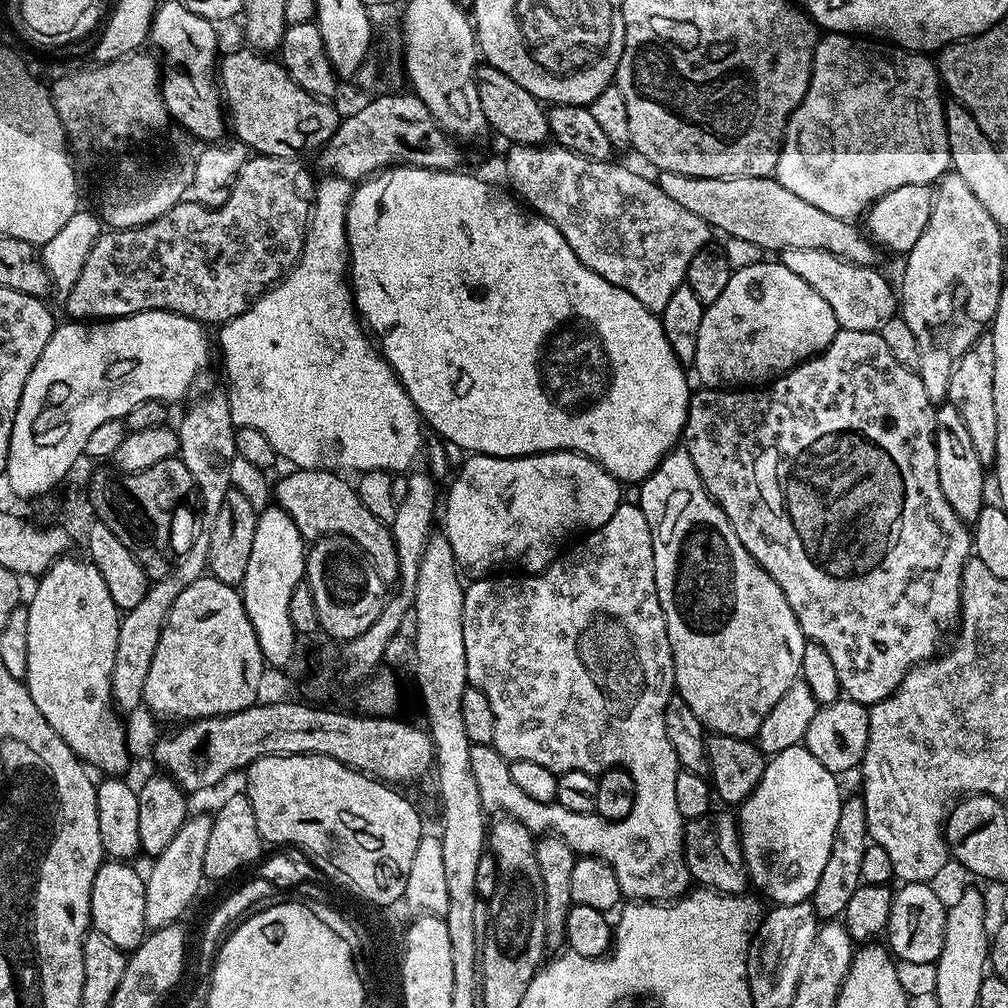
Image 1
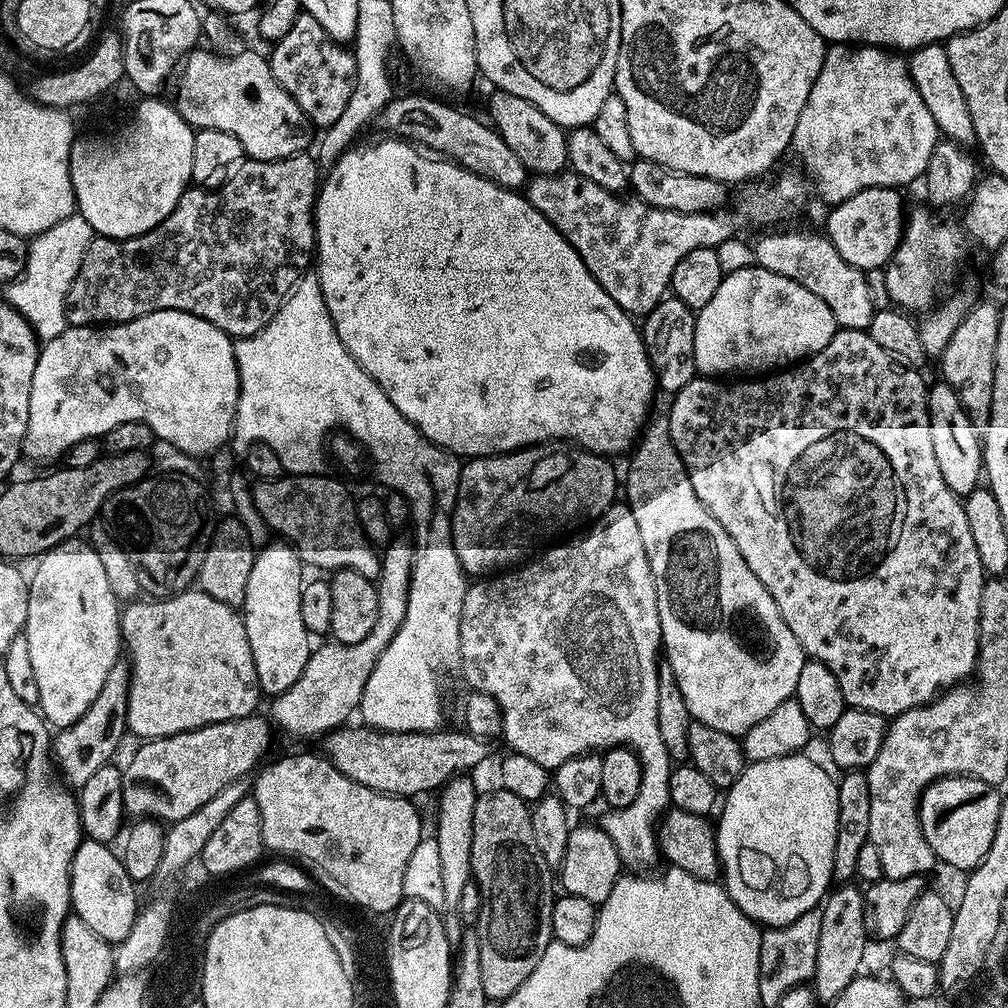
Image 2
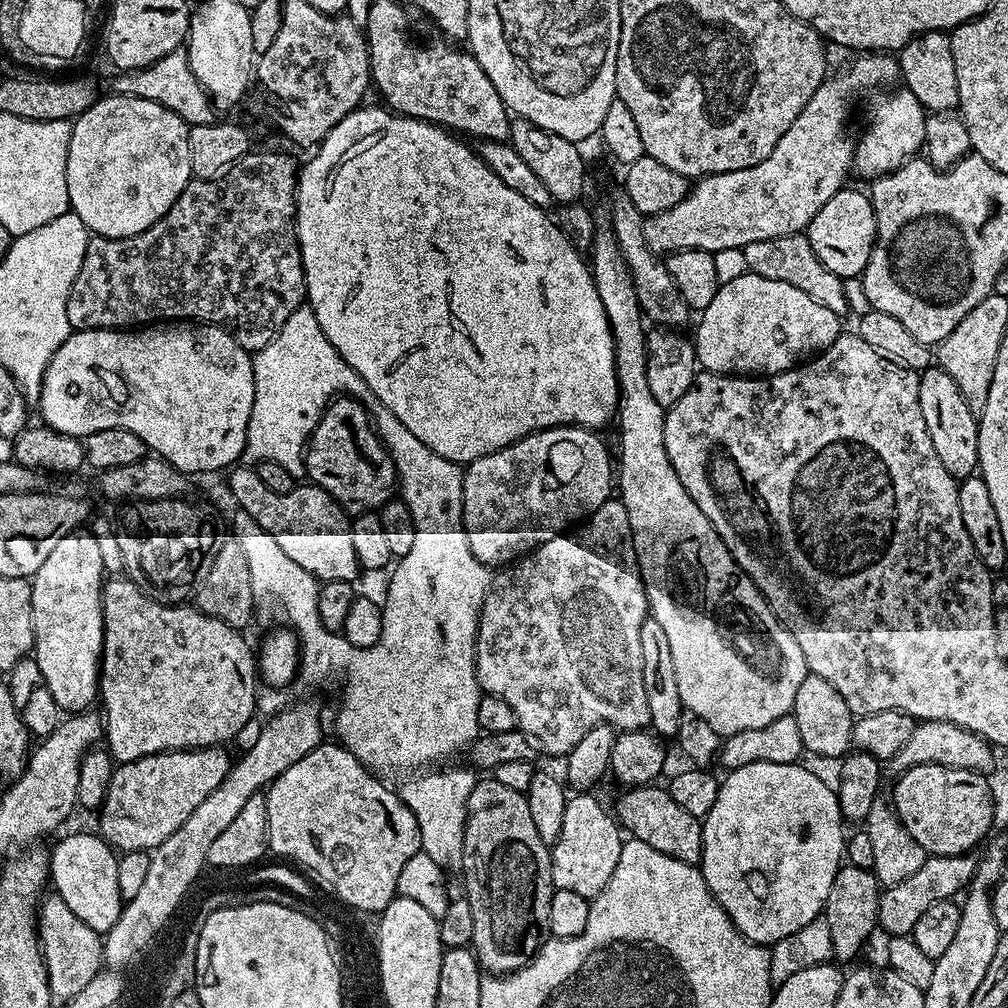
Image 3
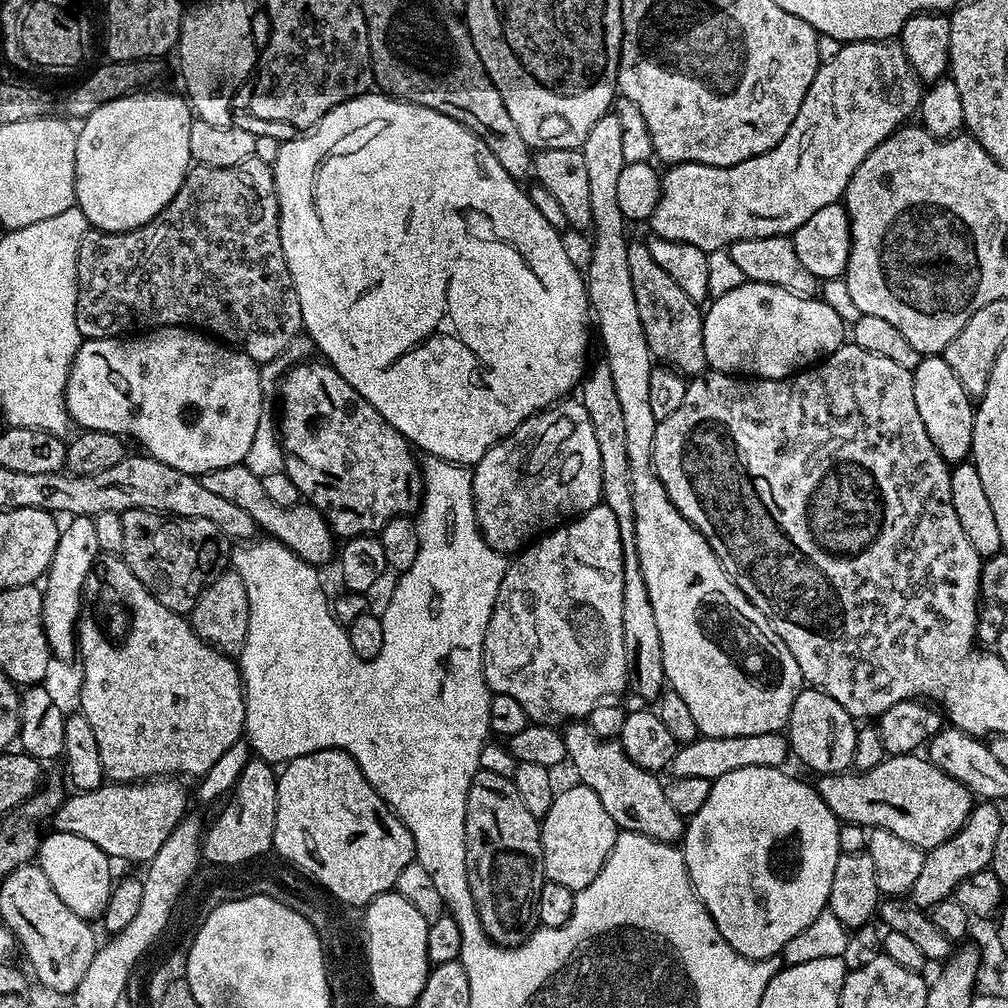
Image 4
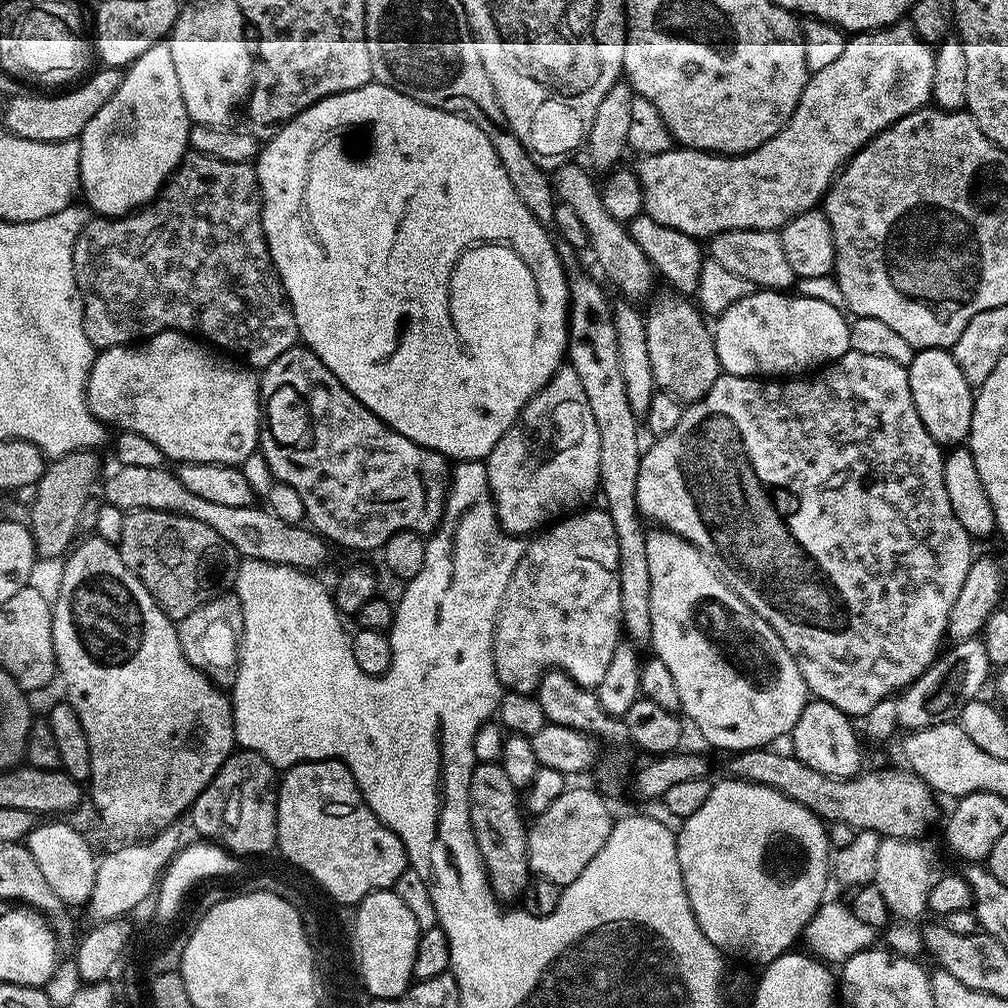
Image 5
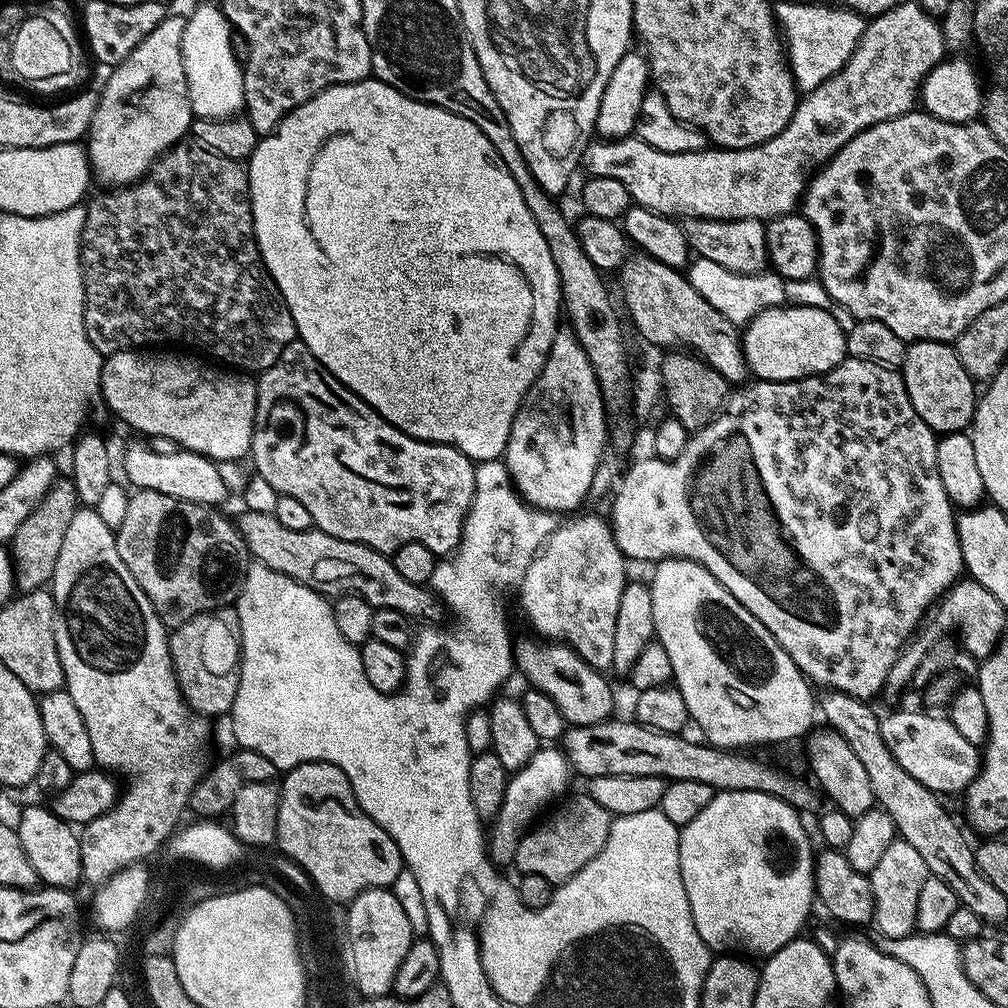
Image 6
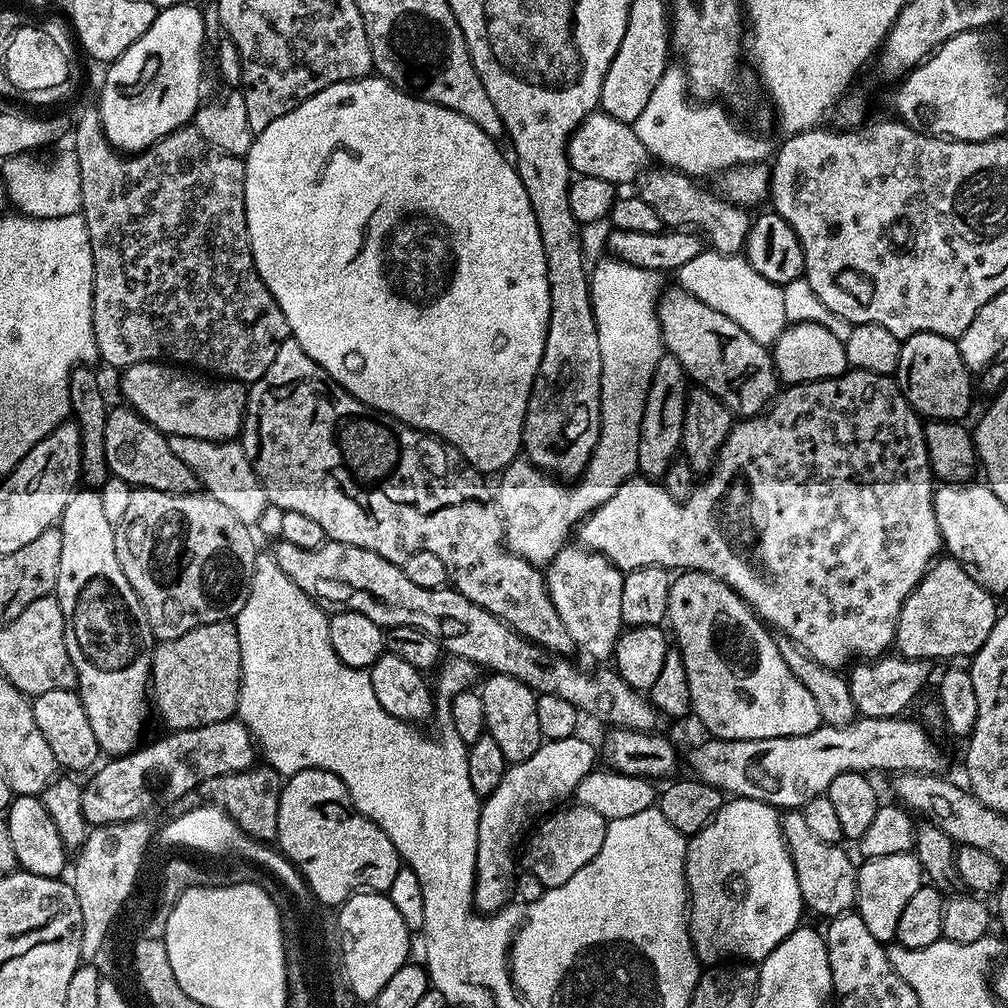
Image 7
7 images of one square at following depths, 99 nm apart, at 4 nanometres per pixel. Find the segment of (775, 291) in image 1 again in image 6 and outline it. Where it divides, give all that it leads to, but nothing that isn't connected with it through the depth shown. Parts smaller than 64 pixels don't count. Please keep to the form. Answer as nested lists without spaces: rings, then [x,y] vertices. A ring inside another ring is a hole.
[[[801,304],[777,306],[762,310],[743,329],[742,343],[744,345],[744,361],[748,364],[749,373],[757,380],[801,380],[804,376],[816,376],[819,372],[828,372],[846,359],[846,334],[842,330],[842,326],[838,326],[838,322],[834,322],[834,318],[830,318],[830,314],[826,314],[826,310],[818,310]]]

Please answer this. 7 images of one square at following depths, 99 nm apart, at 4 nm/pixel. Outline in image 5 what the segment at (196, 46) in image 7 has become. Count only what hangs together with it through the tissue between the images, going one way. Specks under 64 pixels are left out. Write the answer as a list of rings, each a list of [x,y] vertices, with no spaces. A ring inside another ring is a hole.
[[[168,42],[150,46],[146,54],[129,64],[114,98],[86,122],[80,141],[80,192],[87,207],[97,217],[126,216],[129,212],[149,204],[160,193],[169,176],[189,151],[188,129],[190,119],[183,102],[182,89],[174,70],[173,55]]]

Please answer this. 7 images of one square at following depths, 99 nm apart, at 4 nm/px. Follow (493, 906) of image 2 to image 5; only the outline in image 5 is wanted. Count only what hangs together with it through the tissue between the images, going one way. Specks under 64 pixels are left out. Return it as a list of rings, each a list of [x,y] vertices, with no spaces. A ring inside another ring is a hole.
[[[499,762],[477,763],[476,769],[470,774],[470,822],[492,892],[501,902],[516,899],[519,901],[525,895],[530,881],[529,825],[526,820],[524,824],[524,816],[520,813],[520,800],[522,804],[521,793],[514,786],[514,782],[510,782],[510,777],[506,775],[506,770],[502,770]]]

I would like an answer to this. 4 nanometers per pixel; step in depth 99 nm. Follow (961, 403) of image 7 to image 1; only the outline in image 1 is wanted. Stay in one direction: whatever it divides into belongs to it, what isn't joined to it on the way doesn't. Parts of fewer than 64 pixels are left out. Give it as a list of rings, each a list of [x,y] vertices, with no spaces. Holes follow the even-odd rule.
[[[947,402],[936,409],[936,457],[938,482],[942,486],[942,494],[946,494],[946,502],[950,502],[950,510],[954,510],[954,514],[958,514],[958,518],[965,524],[975,525],[978,514],[986,503],[986,465],[978,462],[978,454],[974,454],[974,442],[970,442],[970,434],[966,430],[966,422],[962,422],[962,414],[958,414],[956,407]]]

